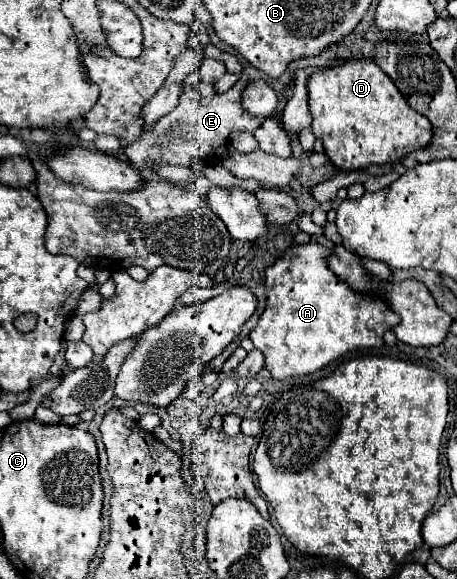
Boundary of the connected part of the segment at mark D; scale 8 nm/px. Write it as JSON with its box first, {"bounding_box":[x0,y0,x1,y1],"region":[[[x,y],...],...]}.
{"bounding_box":[307,57,431,171],"region":[[[351,57],[329,65],[323,71],[317,71],[307,81],[307,95],[309,95],[309,111],[313,115],[311,131],[317,139],[321,139],[323,149],[331,163],[341,171],[365,169],[369,165],[385,165],[397,161],[431,141],[431,123],[427,117],[419,115],[409,103],[403,99],[395,83],[383,73],[383,69],[369,61],[367,57]]]}

